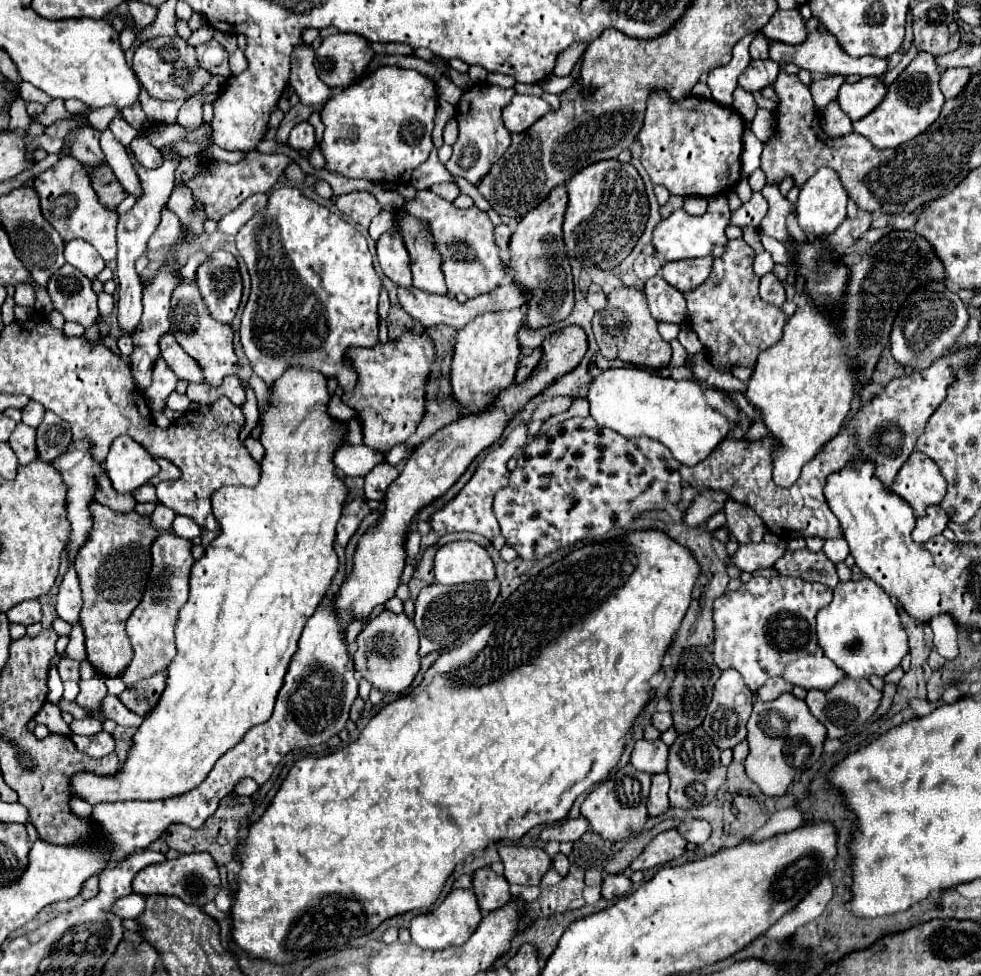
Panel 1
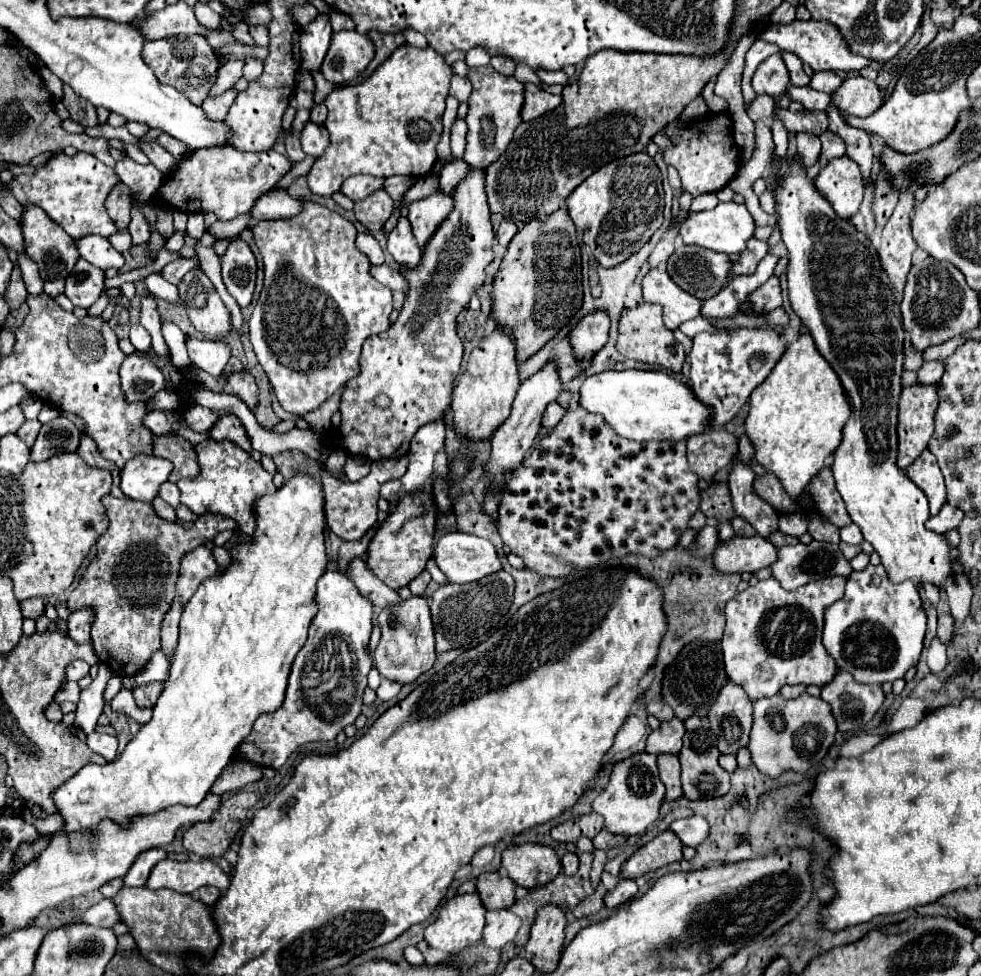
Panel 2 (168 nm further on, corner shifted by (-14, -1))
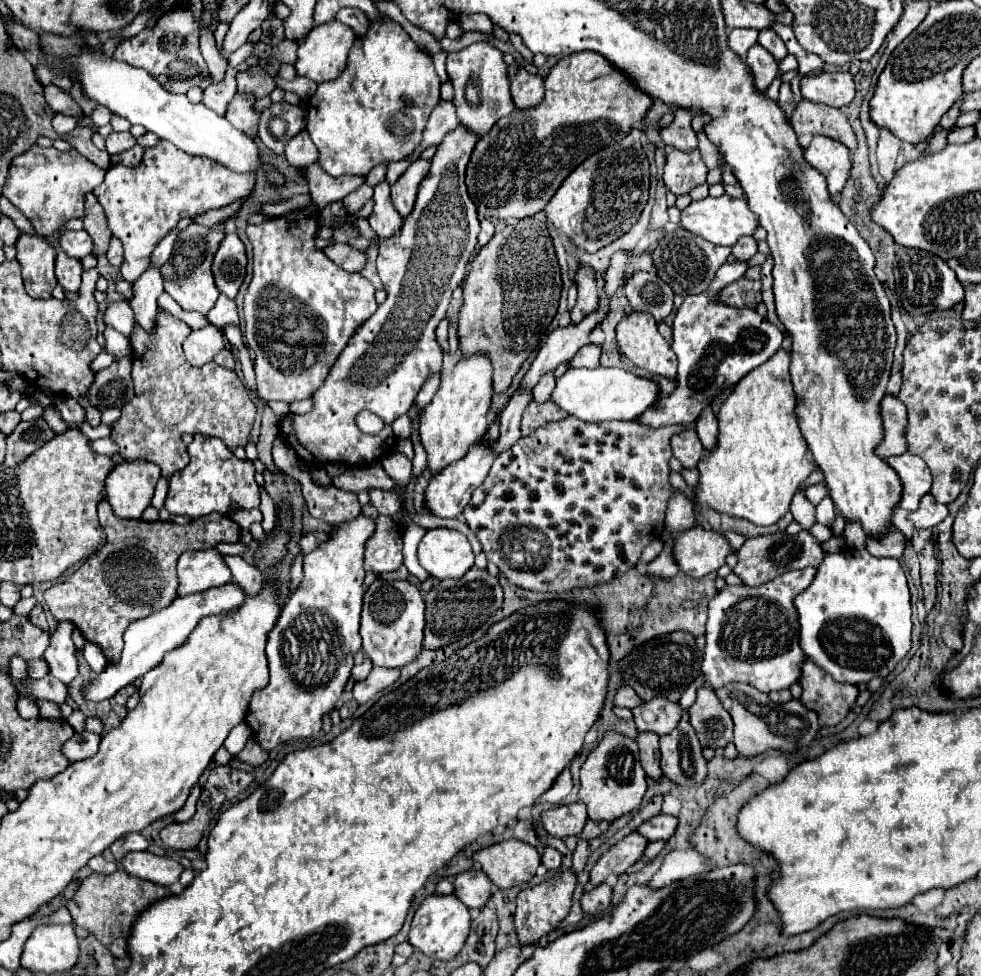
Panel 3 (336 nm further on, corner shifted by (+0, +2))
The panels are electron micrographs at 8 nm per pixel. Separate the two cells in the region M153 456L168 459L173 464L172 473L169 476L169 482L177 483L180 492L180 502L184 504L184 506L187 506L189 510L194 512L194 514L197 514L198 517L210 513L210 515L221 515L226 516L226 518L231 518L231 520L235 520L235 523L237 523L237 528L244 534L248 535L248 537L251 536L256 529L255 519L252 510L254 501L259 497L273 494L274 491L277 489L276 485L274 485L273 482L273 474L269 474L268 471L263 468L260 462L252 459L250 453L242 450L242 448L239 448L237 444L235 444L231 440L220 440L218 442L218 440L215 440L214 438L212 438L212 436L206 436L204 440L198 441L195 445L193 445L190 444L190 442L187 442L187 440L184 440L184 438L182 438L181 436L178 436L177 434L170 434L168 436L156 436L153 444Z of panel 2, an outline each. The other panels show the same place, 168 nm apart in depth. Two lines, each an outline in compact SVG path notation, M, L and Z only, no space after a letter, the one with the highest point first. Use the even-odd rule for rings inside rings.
M177 434L156 436L153 444L153 456L170 460L173 464L169 482L178 483L183 479L199 476L196 453L193 444Z
M206 436L204 440L198 441L193 448L196 453L199 476L192 479L178 481L177 486L180 492L180 502L187 506L190 511L199 516L210 513L210 515L221 515L231 518L237 523L237 528L244 534L251 536L256 529L253 515L253 504L259 497L273 494L277 489L273 482L273 474L269 474L260 462L252 459L250 453L239 448L231 440L215 440L212 436Z

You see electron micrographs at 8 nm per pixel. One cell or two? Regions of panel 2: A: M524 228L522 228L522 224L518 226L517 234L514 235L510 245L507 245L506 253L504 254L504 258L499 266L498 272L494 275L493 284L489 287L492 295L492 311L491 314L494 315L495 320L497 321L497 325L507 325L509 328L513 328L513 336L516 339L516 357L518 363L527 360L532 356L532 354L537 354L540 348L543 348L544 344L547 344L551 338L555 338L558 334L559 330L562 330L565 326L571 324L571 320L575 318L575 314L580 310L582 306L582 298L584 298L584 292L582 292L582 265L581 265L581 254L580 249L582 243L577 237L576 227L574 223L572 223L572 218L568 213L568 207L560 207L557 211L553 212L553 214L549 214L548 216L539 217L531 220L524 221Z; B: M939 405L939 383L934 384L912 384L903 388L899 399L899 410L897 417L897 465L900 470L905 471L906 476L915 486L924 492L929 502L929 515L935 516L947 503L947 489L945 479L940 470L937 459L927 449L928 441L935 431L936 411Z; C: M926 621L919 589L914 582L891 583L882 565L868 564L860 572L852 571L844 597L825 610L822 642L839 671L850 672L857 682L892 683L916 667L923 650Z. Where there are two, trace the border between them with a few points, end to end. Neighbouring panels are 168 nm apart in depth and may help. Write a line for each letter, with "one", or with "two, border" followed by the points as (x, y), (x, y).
A: one
B: two, border (926, 449), (914, 460), (904, 470)
C: one

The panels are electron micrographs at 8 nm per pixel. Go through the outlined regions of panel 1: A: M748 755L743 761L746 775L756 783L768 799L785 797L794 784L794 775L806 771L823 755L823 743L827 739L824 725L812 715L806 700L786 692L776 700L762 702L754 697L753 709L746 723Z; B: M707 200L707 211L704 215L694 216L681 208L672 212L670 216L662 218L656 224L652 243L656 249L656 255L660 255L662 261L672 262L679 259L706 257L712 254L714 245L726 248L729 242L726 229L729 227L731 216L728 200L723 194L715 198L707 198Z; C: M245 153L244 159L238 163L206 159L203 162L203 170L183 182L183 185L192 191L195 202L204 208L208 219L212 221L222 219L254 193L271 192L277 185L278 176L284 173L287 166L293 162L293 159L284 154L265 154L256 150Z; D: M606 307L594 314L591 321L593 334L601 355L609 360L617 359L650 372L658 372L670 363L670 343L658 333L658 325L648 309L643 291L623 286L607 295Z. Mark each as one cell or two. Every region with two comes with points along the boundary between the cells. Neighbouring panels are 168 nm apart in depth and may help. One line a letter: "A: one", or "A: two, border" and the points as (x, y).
A: one
B: one
C: one
D: one

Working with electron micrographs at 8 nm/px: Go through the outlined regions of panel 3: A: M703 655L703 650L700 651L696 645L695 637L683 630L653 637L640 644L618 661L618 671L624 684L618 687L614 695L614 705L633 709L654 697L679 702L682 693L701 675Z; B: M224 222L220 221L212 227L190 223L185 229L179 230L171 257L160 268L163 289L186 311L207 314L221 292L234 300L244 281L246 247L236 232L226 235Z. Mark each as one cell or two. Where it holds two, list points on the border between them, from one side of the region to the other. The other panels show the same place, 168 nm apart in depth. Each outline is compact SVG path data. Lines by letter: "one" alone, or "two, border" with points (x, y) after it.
A: two, border (624, 684), (627, 684), (643, 701)
B: two, border (226, 235), (220, 241), (214, 253), (210, 268), (215, 284), (221, 291)

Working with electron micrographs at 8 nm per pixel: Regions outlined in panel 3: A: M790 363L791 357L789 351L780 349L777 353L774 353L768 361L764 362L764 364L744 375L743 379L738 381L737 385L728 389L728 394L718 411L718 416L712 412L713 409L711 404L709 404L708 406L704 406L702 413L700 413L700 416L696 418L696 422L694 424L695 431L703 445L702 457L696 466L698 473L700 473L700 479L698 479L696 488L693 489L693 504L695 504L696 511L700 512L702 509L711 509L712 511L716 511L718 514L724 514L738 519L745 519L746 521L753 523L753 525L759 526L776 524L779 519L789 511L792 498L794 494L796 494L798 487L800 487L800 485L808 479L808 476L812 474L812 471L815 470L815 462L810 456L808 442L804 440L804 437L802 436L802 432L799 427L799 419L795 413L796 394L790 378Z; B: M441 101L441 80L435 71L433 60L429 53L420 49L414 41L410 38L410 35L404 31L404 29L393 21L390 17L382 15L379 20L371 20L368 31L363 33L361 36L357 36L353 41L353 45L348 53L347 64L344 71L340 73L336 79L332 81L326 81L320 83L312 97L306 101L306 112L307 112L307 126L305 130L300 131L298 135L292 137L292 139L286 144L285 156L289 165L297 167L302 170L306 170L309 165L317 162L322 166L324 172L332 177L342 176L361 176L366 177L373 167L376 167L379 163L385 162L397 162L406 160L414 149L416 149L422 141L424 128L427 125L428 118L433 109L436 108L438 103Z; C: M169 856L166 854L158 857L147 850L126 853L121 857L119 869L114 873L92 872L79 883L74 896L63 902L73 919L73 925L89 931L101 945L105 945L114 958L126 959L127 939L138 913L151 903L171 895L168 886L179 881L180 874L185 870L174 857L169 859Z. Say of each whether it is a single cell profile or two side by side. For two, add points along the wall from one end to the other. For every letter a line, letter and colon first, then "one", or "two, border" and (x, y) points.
A: two, border (717, 416), (714, 444), (711, 448), (703, 448)
B: two, border (305, 129), (317, 149), (317, 161)
C: two, border (119, 868), (123, 868), (138, 878), (150, 880), (167, 888)

